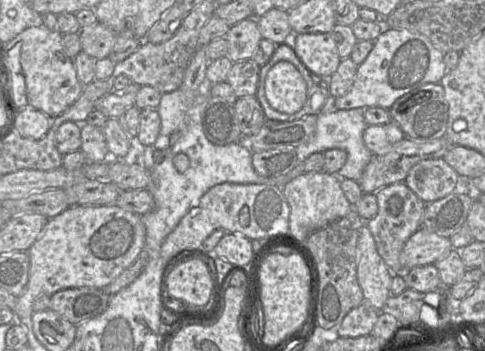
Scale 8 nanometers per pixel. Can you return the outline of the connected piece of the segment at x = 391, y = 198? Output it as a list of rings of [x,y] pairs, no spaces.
[[[398,182],[379,189],[376,193],[378,212],[376,216],[365,222],[374,238],[377,251],[393,274],[403,273],[399,256],[408,239],[421,227],[426,203],[423,202],[405,182]]]

